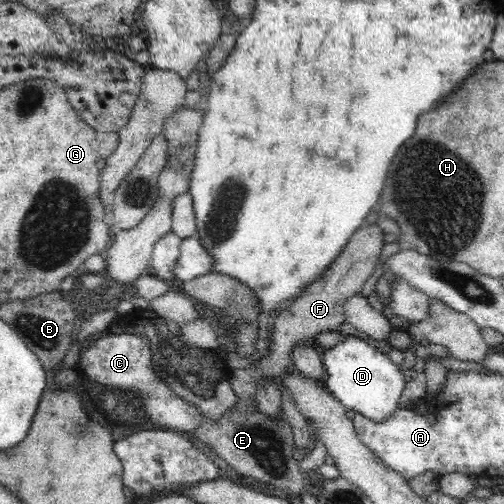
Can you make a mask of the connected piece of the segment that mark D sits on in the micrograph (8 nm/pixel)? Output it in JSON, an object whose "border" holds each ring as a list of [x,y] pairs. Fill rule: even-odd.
{"border":[[[346,336],[323,357],[326,378],[323,386],[347,410],[354,410],[376,424],[384,424],[400,410],[400,398],[408,381],[400,365],[361,338]]]}

